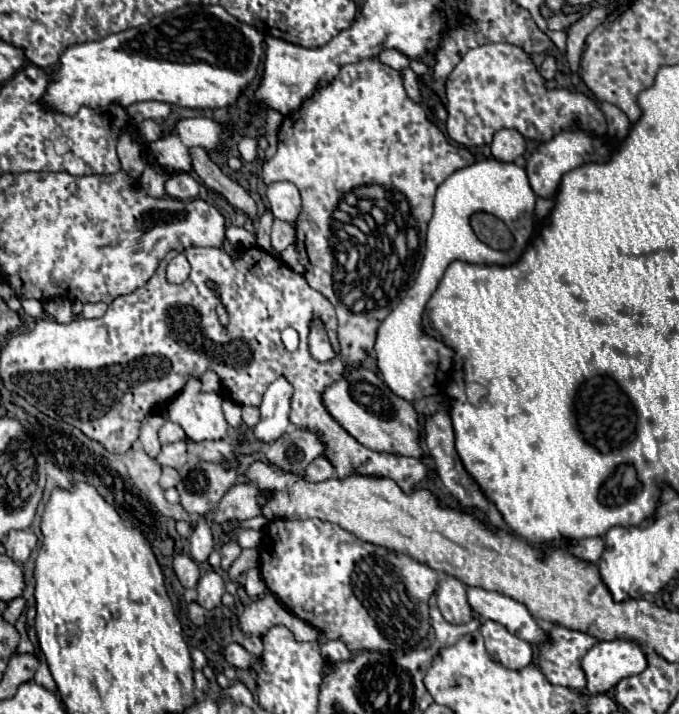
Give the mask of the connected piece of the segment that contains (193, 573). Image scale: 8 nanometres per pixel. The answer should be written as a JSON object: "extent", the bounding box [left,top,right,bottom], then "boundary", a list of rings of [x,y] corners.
{"extent":[173,554,201,588],"boundary":[[[177,554],[177,556],[173,558],[173,570],[175,570],[179,582],[181,582],[185,588],[195,588],[195,586],[197,586],[201,572],[199,572],[199,566],[193,562],[191,556],[187,556],[187,554]]]}

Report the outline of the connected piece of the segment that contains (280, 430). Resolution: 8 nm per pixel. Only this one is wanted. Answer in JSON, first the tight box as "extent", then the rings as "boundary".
{"extent":[251,378,293,444],"boundary":[[[285,378],[275,380],[261,402],[261,420],[251,428],[253,436],[263,442],[271,444],[281,438],[289,426],[289,404],[291,404],[293,388]]]}

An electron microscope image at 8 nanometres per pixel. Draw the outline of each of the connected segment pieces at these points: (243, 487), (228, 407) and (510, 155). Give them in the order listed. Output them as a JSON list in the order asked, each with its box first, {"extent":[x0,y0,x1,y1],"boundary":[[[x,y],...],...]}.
[{"extent":[211,482,269,524],"boundary":[[[245,482],[245,484],[235,484],[211,510],[213,522],[215,524],[225,524],[225,522],[239,522],[239,520],[249,520],[253,516],[259,516],[261,508],[267,504],[269,492],[263,492],[257,484]]]},{"extent":[222,399,242,428],"boundary":[[[225,399],[222,403],[222,410],[228,424],[239,428],[242,424],[242,406],[232,400]]]},{"extent":[491,130,525,162],"boundary":[[[499,130],[493,136],[491,152],[501,162],[515,162],[515,158],[523,156],[525,152],[525,138],[517,130]]]}]

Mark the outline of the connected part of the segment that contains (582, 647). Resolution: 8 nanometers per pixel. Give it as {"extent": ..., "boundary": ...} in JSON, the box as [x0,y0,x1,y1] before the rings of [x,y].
{"extent":[539,626,597,690],"boundary":[[[553,626],[547,632],[547,642],[539,650],[539,668],[549,682],[583,690],[587,680],[581,670],[581,658],[597,642],[593,636]]]}

